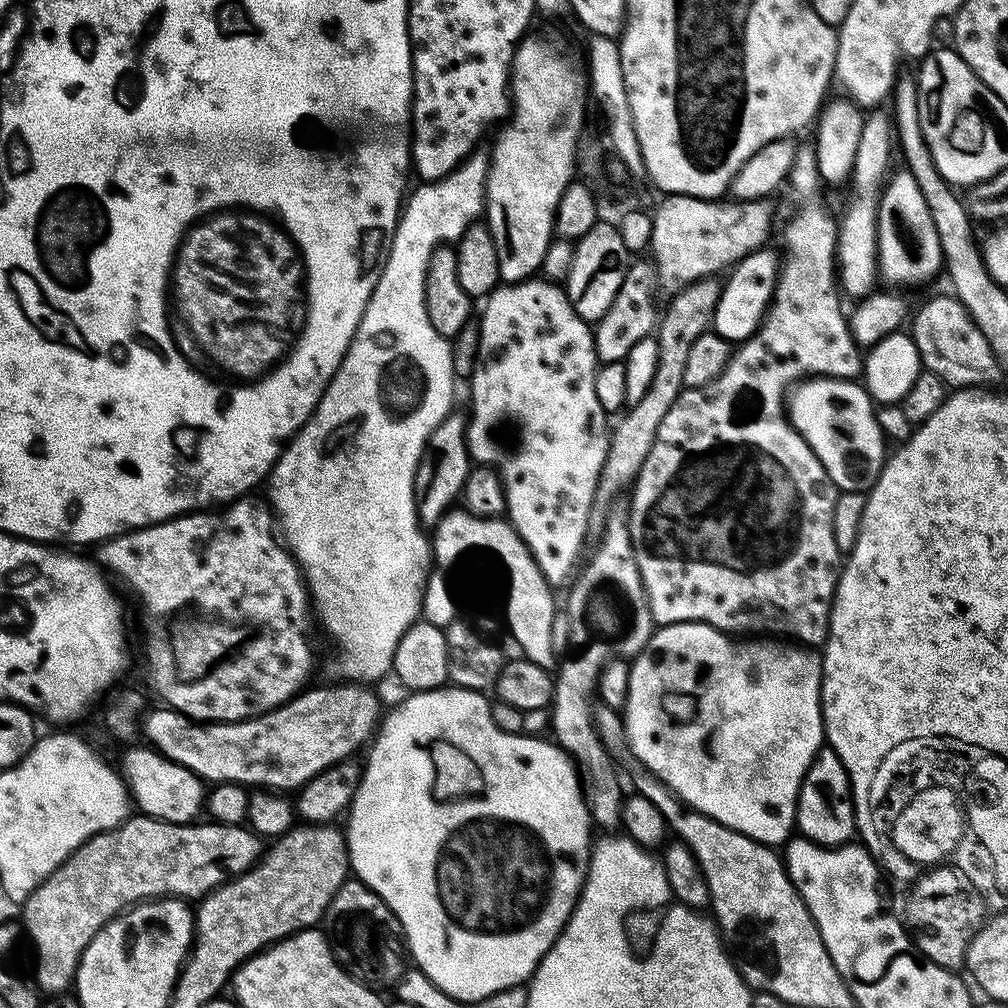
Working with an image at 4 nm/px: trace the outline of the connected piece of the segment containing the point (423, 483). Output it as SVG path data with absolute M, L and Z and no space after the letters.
M459 410L449 412L448 417L432 433L424 447L420 465L416 471L418 483L418 515L421 525L435 526L450 512L452 503L464 491L464 483L474 464L468 455L468 416Z

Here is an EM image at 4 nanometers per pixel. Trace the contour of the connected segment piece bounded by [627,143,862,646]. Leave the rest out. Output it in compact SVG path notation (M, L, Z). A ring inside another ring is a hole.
M801 143L797 147L792 169L788 172L786 192L787 188L793 202L800 209L784 224L784 250L782 249L776 287L767 312L764 313L757 331L731 353L731 359L719 376L700 387L685 387L674 402L674 406L666 410L666 418L662 418L662 426L658 426L654 446L650 446L650 454L646 454L646 462L642 462L642 470L630 488L632 508L627 509L628 529L636 565L648 595L653 625L708 624L725 634L740 634L736 632L775 634L780 638L791 638L804 646L820 646L828 639L828 616L832 613L832 597L836 595L836 582L842 571L842 554L834 542L834 506L838 489L827 476L814 450L789 423L786 415L786 393L801 378L859 377L862 372L862 352L853 340L849 317L840 309L842 296L838 291L837 277L834 275L838 220L820 205L822 181L818 174L816 150L811 143L804 145Z

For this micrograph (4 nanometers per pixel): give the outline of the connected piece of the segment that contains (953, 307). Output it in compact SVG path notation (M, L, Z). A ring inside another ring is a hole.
M947 295L936 296L933 300L926 301L917 310L916 317L914 317L915 312L911 317L910 335L918 346L921 365L927 371L938 374L938 378L942 378L942 382L952 390L976 390L981 386L995 385L992 383L1002 375L1002 369L996 360L994 350L990 350L990 342L986 342L986 334L982 334L982 330L978 330L974 318L962 306L962 302L957 300L955 295Z

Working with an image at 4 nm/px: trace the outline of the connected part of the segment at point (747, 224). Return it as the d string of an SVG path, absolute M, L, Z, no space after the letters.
M697 196L663 197L657 208L652 212L652 243L650 245L650 259L654 265L654 276L658 281L661 293L675 294L687 284L696 280L715 277L716 272L731 269L744 256L756 249L763 249L769 242L768 235L772 232L772 208L768 200L736 200L732 204L720 204L719 199L703 200Z

